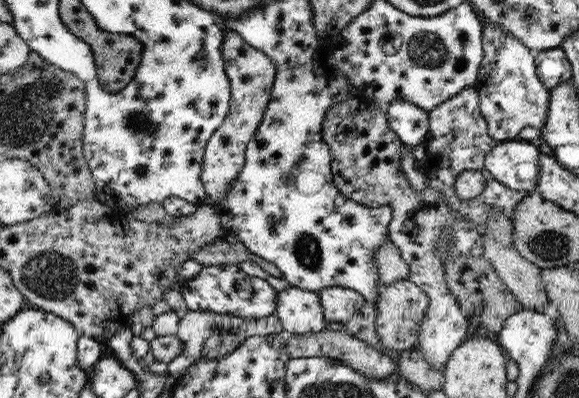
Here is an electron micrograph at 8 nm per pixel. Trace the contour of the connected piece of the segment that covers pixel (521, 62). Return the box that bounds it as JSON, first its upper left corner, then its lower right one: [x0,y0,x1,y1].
[475,16,551,142]

